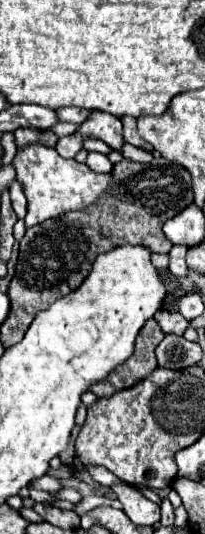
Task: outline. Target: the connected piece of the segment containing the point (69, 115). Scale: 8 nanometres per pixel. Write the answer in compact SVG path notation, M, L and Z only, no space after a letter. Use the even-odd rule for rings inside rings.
M61 108L57 112L61 122L71 122L71 124L83 124L91 116L91 110L85 110L85 108Z

